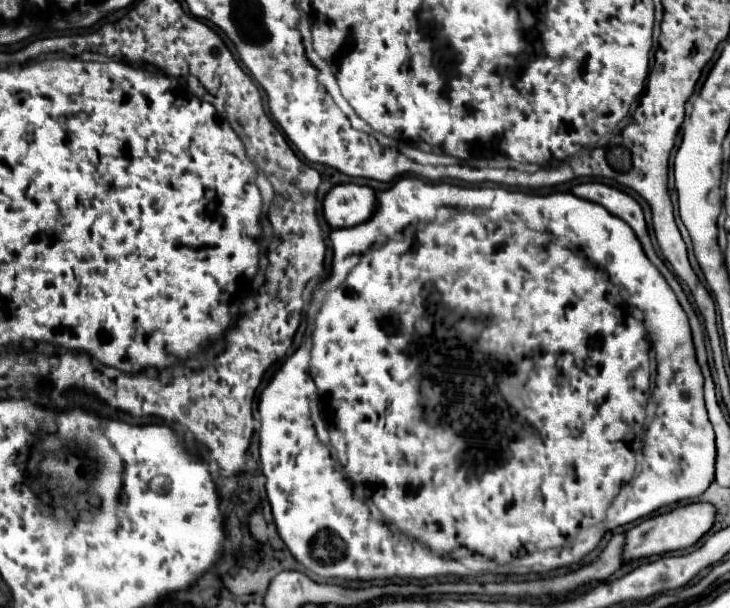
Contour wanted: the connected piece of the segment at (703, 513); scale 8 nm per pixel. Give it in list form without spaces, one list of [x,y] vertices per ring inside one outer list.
[[[710,503],[682,505],[670,513],[650,517],[650,519],[642,521],[640,525],[636,525],[624,533],[622,561],[630,563],[634,559],[642,559],[642,557],[650,557],[650,555],[662,555],[668,551],[692,547],[712,527],[712,521],[714,521],[714,507]]]

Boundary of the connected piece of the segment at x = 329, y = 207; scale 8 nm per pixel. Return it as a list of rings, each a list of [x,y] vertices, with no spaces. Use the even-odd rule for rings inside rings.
[[[352,183],[336,185],[326,193],[322,201],[322,213],[332,229],[352,227],[366,221],[372,215],[374,203],[376,195],[370,187]]]

